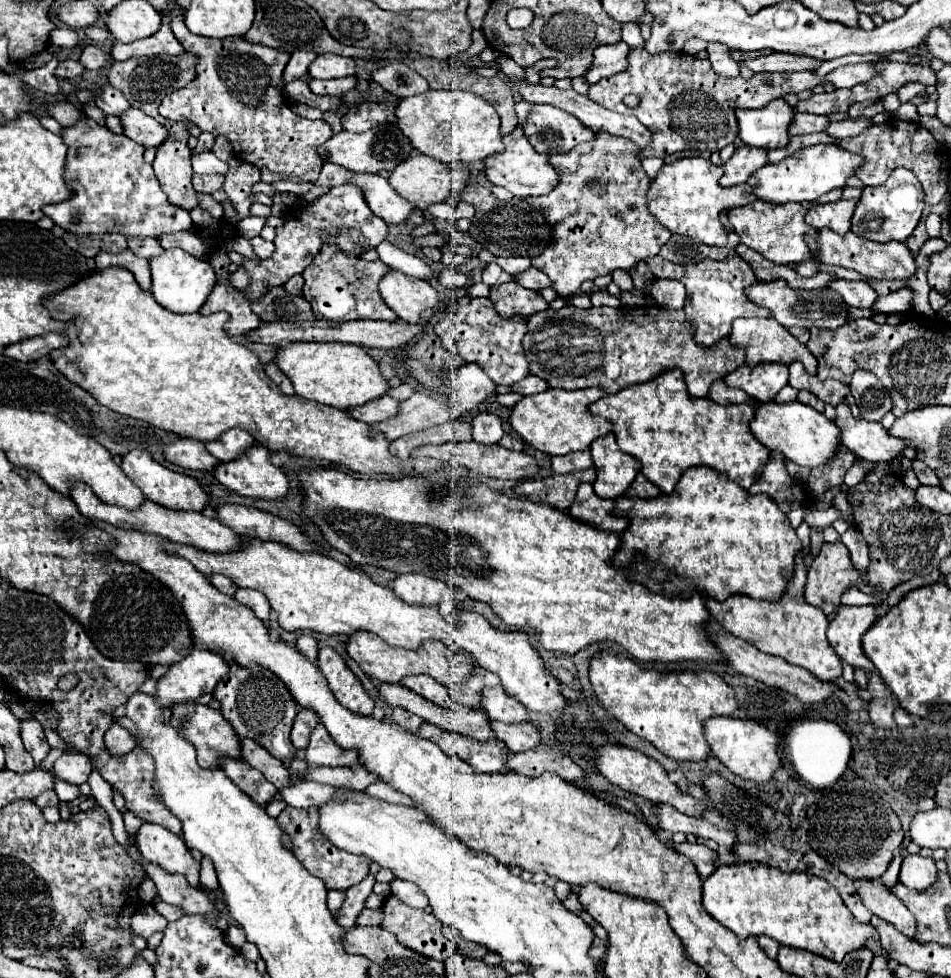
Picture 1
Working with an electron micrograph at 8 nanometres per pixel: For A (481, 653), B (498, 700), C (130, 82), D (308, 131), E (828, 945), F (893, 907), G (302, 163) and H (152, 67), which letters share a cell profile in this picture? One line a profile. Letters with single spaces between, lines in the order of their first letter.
A
B
C H
D G
E
F

